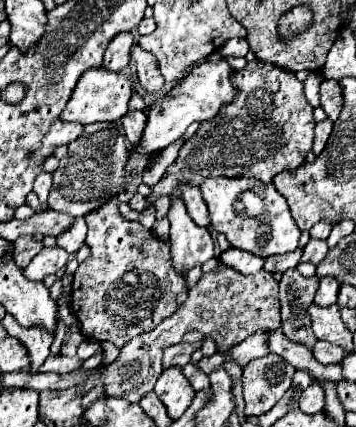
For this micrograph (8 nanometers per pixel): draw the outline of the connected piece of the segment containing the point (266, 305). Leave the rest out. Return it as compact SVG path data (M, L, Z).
M219 265L215 271L205 273L199 283L189 291L187 301L177 309L175 315L163 319L153 331L131 339L121 347L119 357L111 365L95 367L83 383L77 387L81 393L89 393L93 387L103 385L105 395L121 397L131 403L139 403L149 391L153 391L163 365L161 355L167 347L177 345L189 329L197 329L203 337L211 337L217 349L229 349L255 331L275 331L281 325L279 317L279 285L269 271L259 271L257 275L241 275L227 265Z

